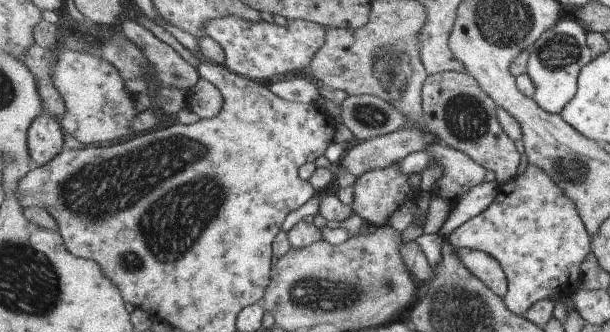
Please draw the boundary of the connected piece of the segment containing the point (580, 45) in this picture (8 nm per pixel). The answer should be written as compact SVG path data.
M565 19L554 25L531 48L526 73L535 82L533 99L552 114L561 114L578 93L578 79L582 69L594 60L594 51L587 43L588 31L577 19Z

